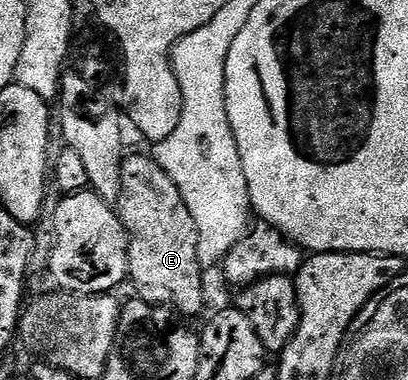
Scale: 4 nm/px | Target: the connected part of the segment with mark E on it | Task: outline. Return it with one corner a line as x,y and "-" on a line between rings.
137,153
134,157
126,156
121,163
121,194
115,206
117,217
123,223
125,234
129,236
129,276
137,288
136,296
151,305
168,305
176,309
182,318
197,317
205,309
205,277
199,259
199,235
195,227
195,219
191,219
191,211
187,211
187,203
183,203
183,195
179,195
179,187
159,167
156,156

